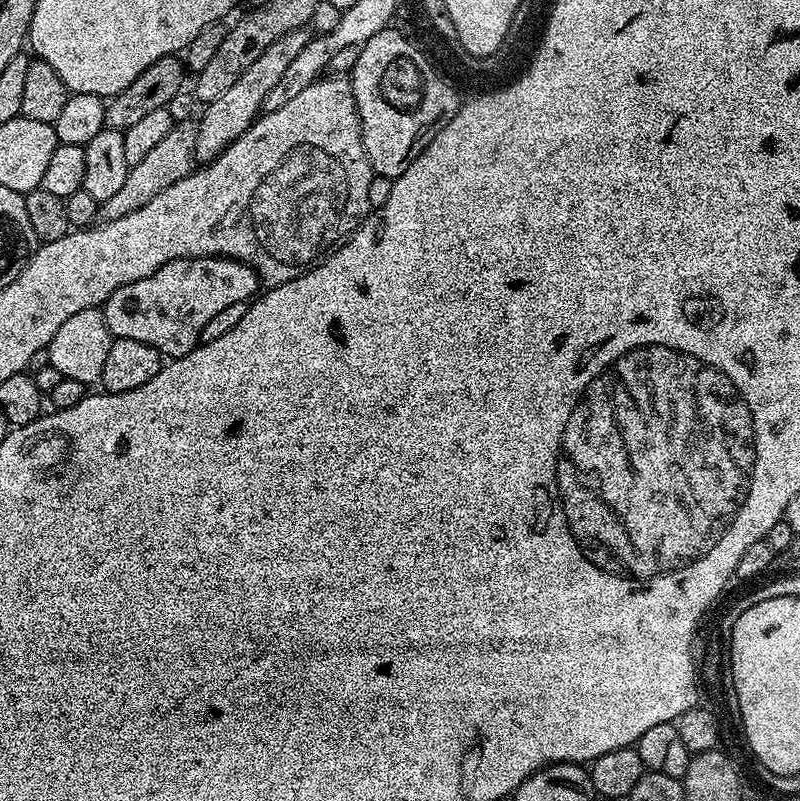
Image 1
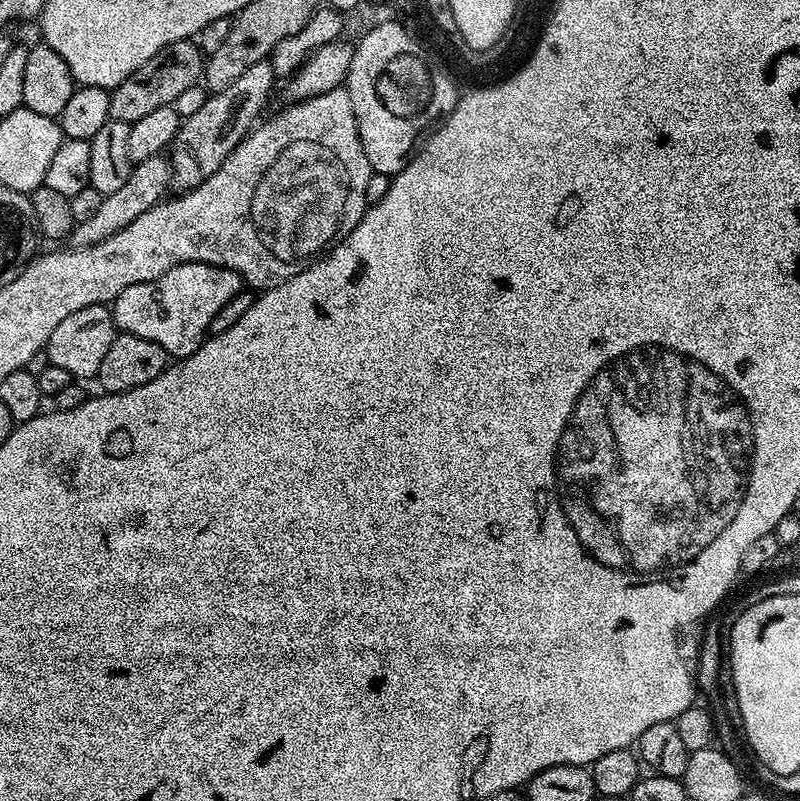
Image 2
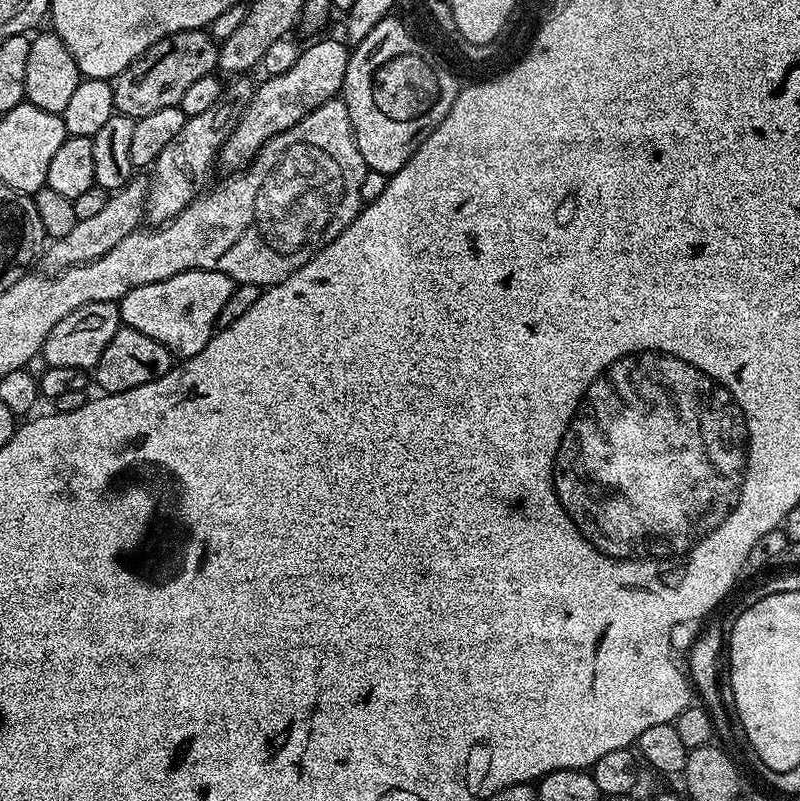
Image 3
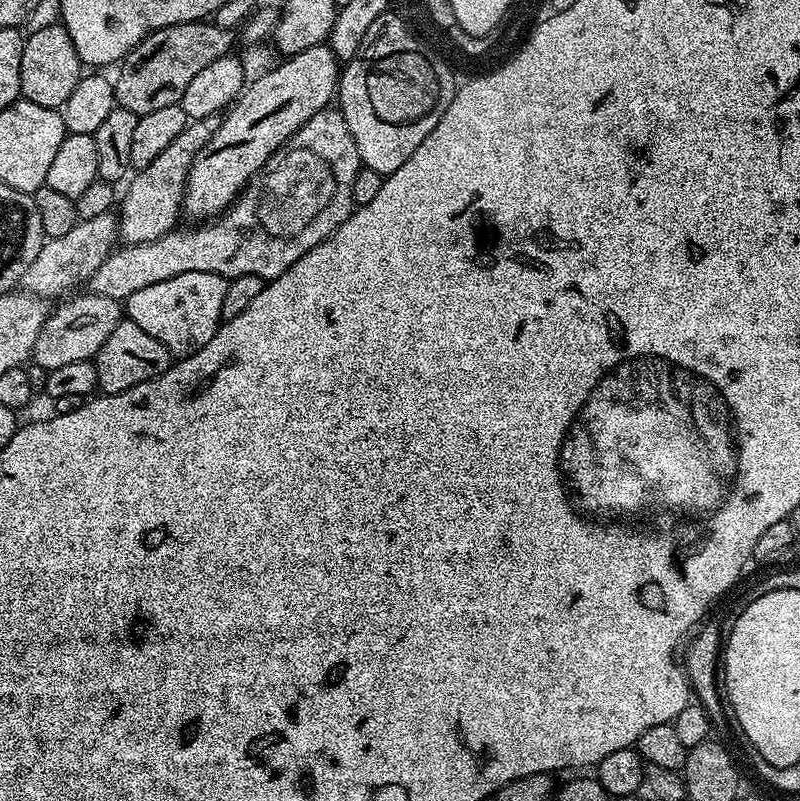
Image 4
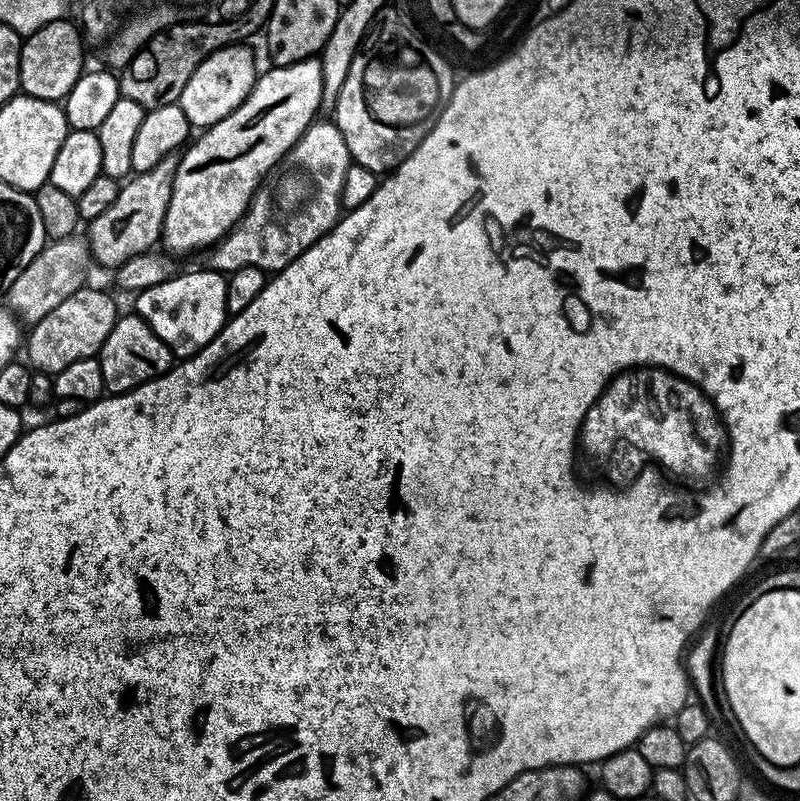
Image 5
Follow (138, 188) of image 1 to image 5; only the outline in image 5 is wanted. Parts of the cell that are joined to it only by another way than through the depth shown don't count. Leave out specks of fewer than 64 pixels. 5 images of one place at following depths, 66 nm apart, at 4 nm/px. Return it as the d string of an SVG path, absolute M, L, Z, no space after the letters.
M73 234L66 239L49 241L42 251L34 258L30 265L14 278L6 293L7 307L11 309L17 320L25 325L37 324L54 306L66 302L70 294L77 292L79 288L85 287L88 276L88 264L91 265L91 252L87 241L79 235Z

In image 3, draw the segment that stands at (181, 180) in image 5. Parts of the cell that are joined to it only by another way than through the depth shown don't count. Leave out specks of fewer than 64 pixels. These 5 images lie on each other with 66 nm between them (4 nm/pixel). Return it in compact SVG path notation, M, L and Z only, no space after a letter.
M343 39L340 40L314 41L285 72L255 85L252 101L234 126L230 138L220 148L218 160L221 165L224 163L228 170L245 167L270 138L274 138L279 132L285 132L287 128L306 118L306 114L318 110L318 106L341 95L350 48Z

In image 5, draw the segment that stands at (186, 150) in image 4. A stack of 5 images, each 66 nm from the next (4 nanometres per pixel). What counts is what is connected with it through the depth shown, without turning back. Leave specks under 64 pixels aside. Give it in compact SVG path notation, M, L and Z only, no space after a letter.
M175 155L167 156L158 162L158 166L125 179L120 185L118 198L114 198L114 206L109 206L104 213L98 214L98 218L90 221L86 241L91 259L96 264L98 262L104 268L115 270L130 258L153 251L161 243L166 210L170 206L170 194L174 186L176 161Z

